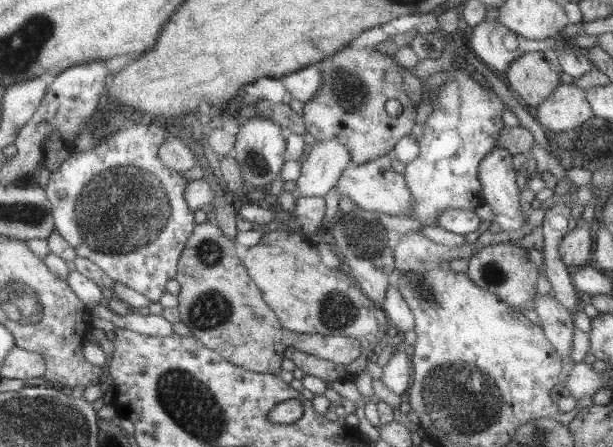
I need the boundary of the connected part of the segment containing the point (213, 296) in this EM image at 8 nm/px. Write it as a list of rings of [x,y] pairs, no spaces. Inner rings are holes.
[[[204,220],[194,226],[178,258],[174,277],[179,284],[177,310],[179,321],[188,327],[192,336],[232,365],[256,373],[278,374],[285,349],[290,346],[332,364],[345,366],[357,359],[361,347],[353,337],[298,335],[282,329],[274,313],[262,301],[256,285],[246,275],[233,244],[216,223]]]

